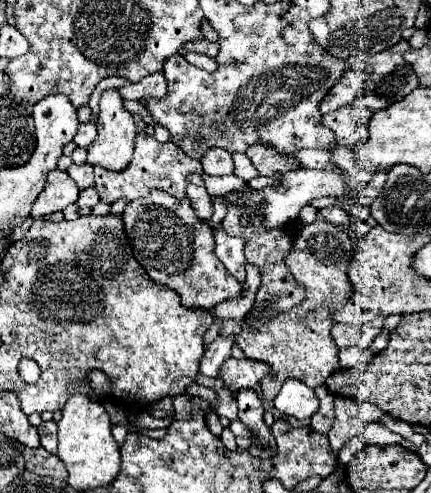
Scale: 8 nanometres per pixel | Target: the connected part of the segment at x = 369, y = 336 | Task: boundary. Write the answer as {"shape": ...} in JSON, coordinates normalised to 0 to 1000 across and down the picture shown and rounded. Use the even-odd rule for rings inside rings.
{"shape":[[[875,641],[870,649],[842,657],[842,661],[800,661],[800,657],[777,657],[768,665],[768,682],[787,706],[805,702],[828,702],[838,710],[852,710],[870,682],[889,669],[893,641]]]}

